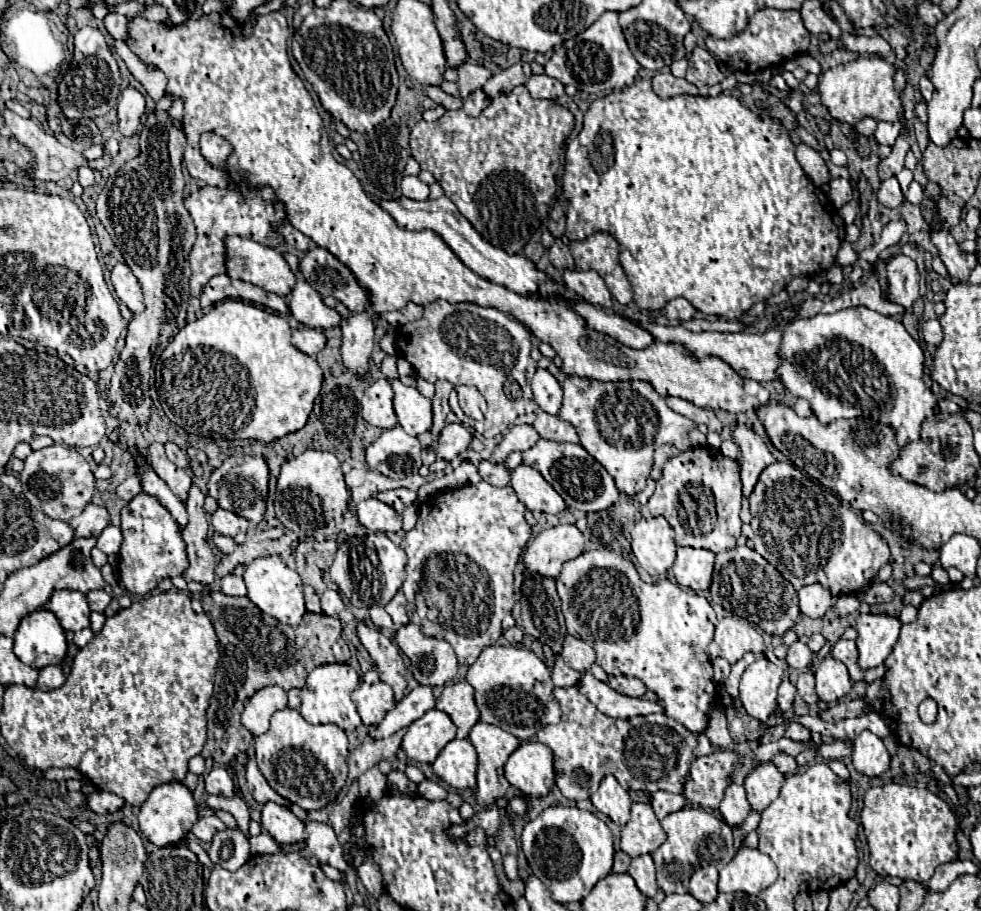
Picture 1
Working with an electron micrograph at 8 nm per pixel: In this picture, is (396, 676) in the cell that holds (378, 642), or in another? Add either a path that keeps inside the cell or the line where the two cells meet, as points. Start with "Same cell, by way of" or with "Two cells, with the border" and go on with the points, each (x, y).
Same cell, by way of (382, 659)

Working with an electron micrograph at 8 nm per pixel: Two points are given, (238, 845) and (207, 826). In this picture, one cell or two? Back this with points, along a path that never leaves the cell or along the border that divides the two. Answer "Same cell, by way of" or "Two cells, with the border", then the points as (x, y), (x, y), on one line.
Two cells, with the border (206, 846), (209, 844), (210, 841), (212, 841), (214, 833), (216, 833), (216, 831), (224, 830), (226, 827)

